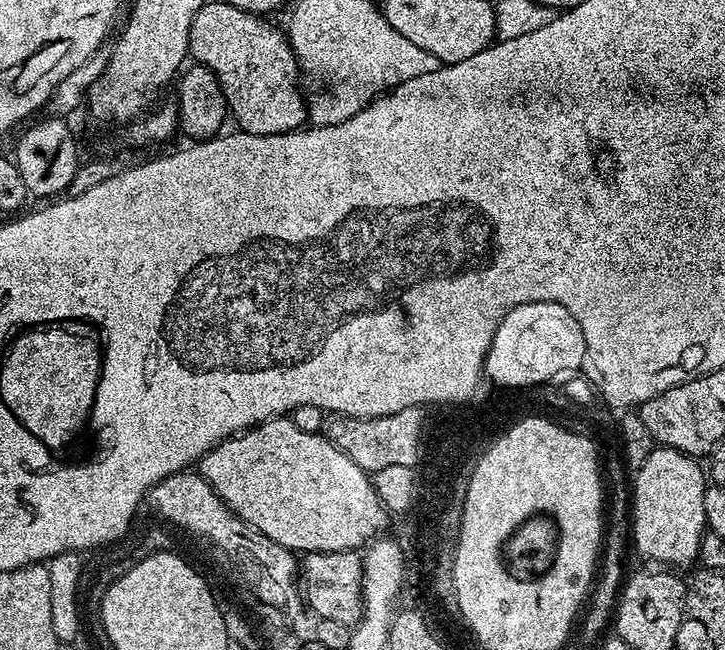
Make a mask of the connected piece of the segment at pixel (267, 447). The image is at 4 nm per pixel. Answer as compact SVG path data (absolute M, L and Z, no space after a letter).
M290 418L263 420L255 428L250 428L246 432L237 432L235 436L230 436L228 439L223 440L222 443L214 445L199 460L198 471L203 476L204 481L216 491L218 498L222 498L222 502L231 512L235 512L237 516L242 517L247 524L254 526L262 534L266 534L266 538L278 542L278 546L286 546L297 554L307 554L310 552L346 552L363 549L383 533L380 531L387 526L388 518L390 519L388 508L380 500L379 494L375 490L373 477L369 473L363 472L354 462L350 462L350 458L346 458L346 454L342 454L342 450L338 450L338 446L331 444L327 436L320 432L302 430L298 426L294 426L294 422Z

